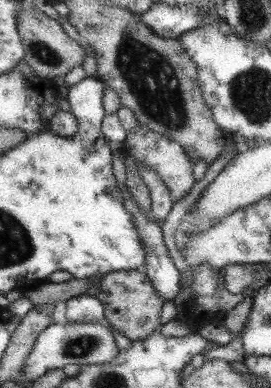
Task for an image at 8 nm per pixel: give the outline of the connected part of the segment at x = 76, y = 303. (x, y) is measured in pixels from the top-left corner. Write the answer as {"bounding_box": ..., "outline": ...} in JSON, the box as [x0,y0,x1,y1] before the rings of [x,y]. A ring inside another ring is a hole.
{"bounding_box":[64,293,111,329],"outline":[[[86,293],[78,296],[73,296],[69,298],[67,301],[65,301],[64,315],[67,323],[105,323],[105,325],[107,325],[107,327],[110,327],[111,329],[111,326],[109,326],[109,323],[105,321],[104,310],[103,310],[103,307],[101,307],[101,303],[99,303],[99,300],[95,296],[89,296]]]}

